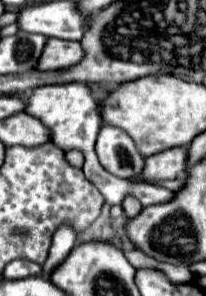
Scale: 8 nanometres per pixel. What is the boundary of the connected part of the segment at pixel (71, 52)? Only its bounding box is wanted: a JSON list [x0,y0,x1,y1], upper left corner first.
[37,38,83,70]

